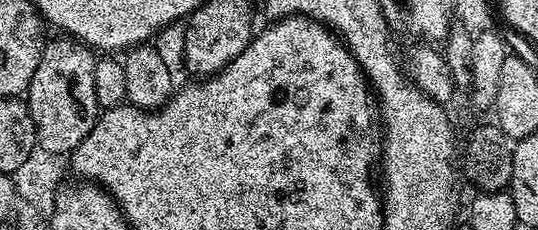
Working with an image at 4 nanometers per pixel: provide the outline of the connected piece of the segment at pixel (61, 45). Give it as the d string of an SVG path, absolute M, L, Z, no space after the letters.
M55 36L41 52L41 64L25 95L35 125L36 145L58 156L68 155L79 146L96 122L101 107L95 94L96 55L70 36Z

